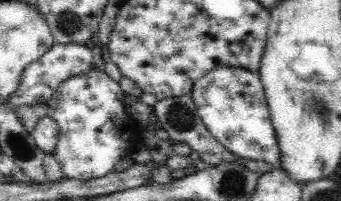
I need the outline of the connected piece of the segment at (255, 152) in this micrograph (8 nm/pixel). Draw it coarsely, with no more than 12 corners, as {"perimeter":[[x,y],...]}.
{"perimeter":[[219,65],[191,95],[241,158],[281,167],[260,73]]}

